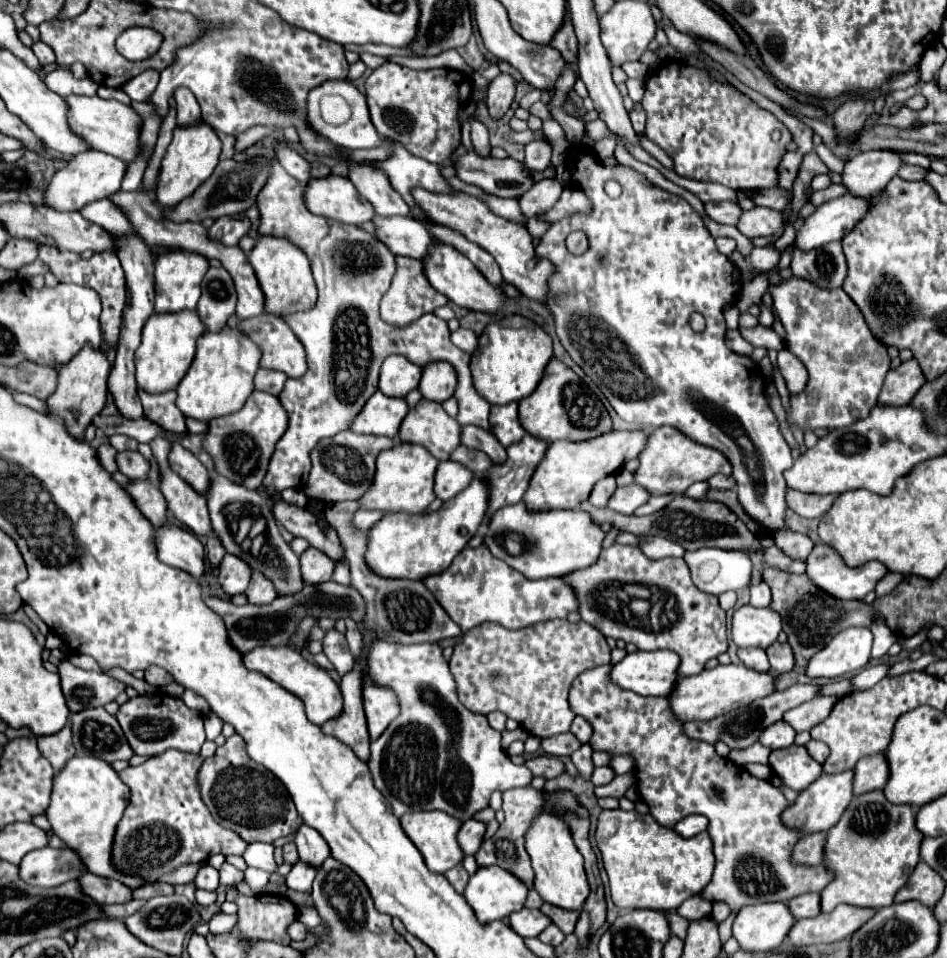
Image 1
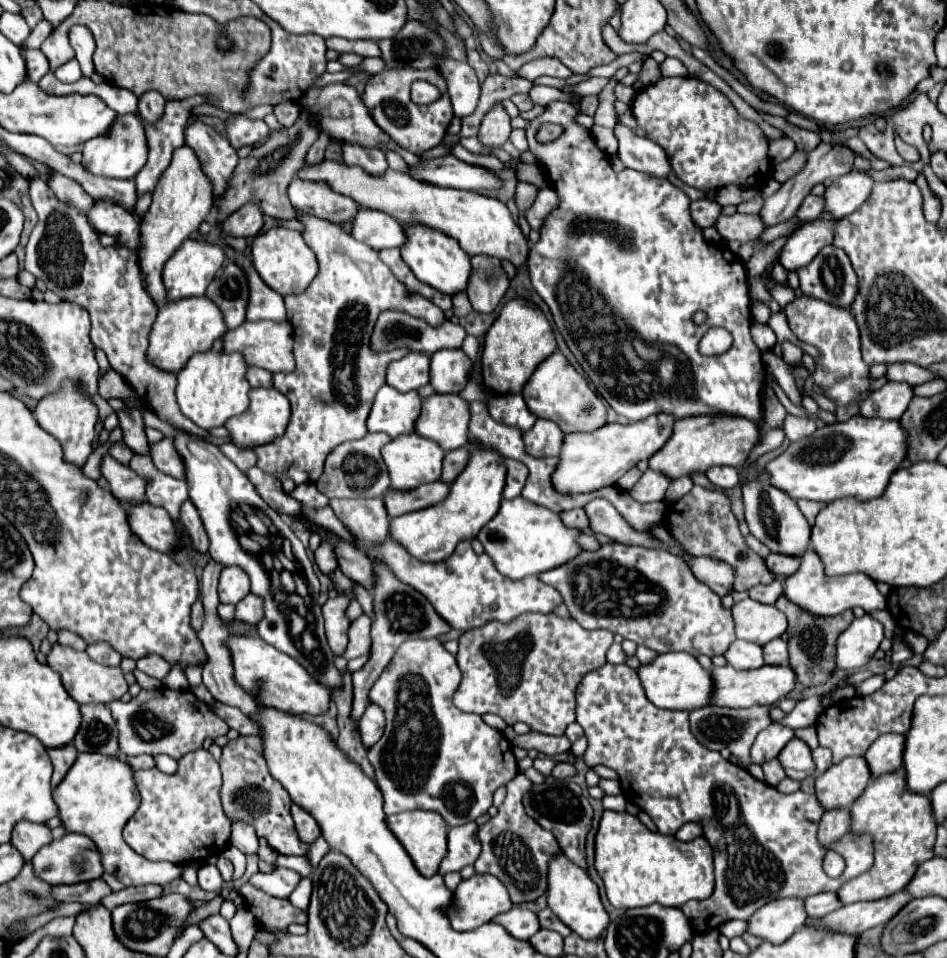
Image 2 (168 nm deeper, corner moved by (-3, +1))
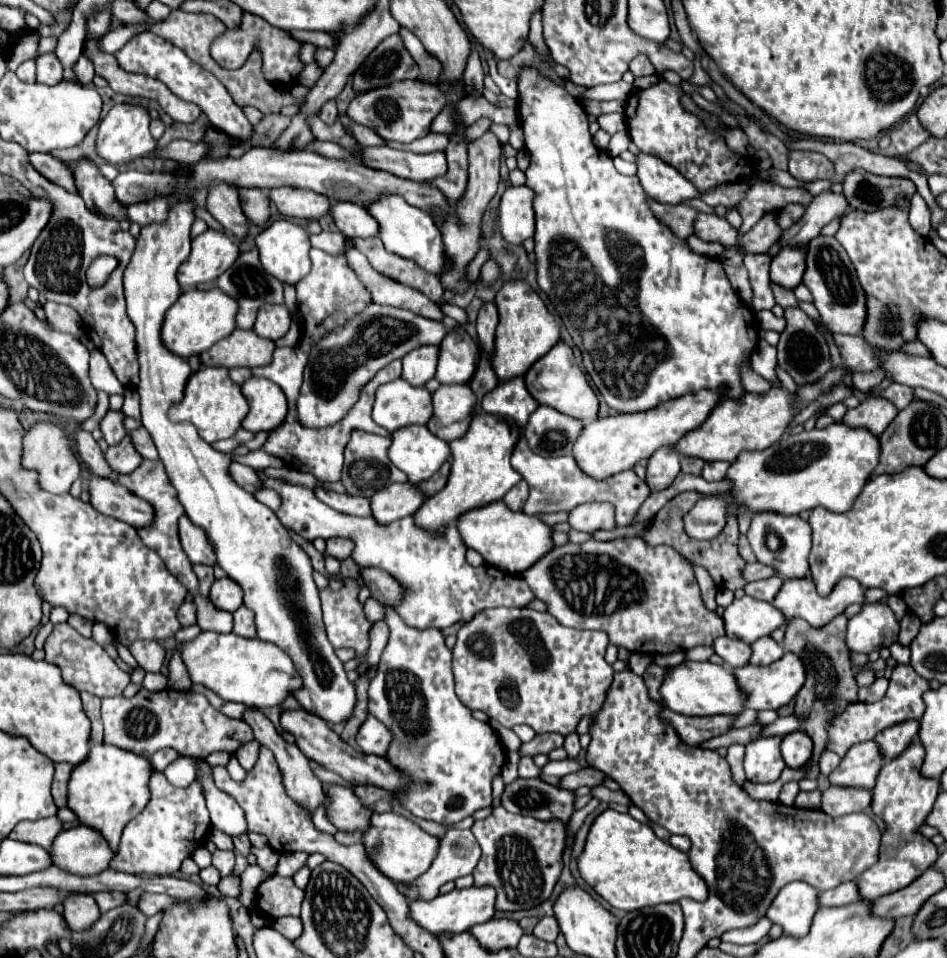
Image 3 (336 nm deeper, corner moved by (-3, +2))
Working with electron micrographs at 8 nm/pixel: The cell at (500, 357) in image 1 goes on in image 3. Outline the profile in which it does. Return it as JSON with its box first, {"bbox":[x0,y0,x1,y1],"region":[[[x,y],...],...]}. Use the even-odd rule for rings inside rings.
{"bbox":[491,281,559,381],"region":[[[509,281],[495,297],[499,309],[499,325],[495,331],[495,347],[491,355],[491,365],[499,381],[525,375],[527,369],[553,349],[559,341],[559,327],[553,315],[547,311],[545,303],[525,281]]]}

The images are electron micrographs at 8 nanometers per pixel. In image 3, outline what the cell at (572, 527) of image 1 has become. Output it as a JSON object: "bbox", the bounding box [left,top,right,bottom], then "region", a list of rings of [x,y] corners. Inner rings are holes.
{"bbox":[457,501,553,575],"region":[[[503,501],[487,505],[485,509],[473,509],[465,513],[457,521],[459,533],[467,547],[473,547],[485,563],[509,573],[519,575],[529,565],[537,563],[549,549],[553,549],[553,527],[545,525],[539,517],[531,517],[525,513],[513,513]]]}

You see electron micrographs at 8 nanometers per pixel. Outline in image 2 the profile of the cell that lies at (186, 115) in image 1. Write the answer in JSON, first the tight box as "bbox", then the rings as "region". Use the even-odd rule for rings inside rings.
{"bbox":[185,122,237,202],"region":[[[193,122],[185,130],[185,142],[197,154],[205,176],[213,186],[213,202],[223,198],[237,166],[237,152],[225,136],[203,122]]]}

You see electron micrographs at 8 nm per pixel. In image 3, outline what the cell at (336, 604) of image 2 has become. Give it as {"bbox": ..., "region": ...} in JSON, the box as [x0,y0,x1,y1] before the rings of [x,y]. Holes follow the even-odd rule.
{"bbox":[323,579,371,657],"region":[[[351,579],[345,581],[341,591],[323,589],[323,623],[327,629],[327,637],[335,649],[351,647],[357,657],[363,657],[369,645],[369,627],[371,623],[363,615],[363,605],[357,601],[359,585]]]}

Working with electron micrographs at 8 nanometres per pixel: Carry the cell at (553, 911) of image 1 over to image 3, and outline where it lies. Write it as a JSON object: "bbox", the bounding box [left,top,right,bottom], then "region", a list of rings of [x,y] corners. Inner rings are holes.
{"bbox":[533,917,559,941],"region":[[[543,917],[543,919],[535,925],[533,935],[539,937],[539,939],[545,939],[545,941],[555,941],[557,935],[559,935],[557,919],[555,919],[555,917]]]}

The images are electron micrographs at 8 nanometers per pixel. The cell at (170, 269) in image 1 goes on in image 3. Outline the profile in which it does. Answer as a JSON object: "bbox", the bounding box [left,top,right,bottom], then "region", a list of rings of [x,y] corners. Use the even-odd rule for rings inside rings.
{"bbox":[177,229,239,289],"region":[[[207,229],[205,233],[197,235],[197,237],[191,241],[191,255],[189,255],[189,259],[179,267],[177,281],[179,281],[181,289],[197,287],[199,283],[209,283],[209,281],[217,279],[221,273],[225,273],[225,269],[229,269],[237,257],[239,257],[239,247],[237,247],[237,243],[235,243],[229,235],[225,235],[223,231]]]}

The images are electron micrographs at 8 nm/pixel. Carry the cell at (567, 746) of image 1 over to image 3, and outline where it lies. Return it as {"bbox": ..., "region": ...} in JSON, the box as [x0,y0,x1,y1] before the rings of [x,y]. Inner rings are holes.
{"bbox":[517,733,563,757],"region":[[[545,733],[545,735],[535,735],[535,739],[531,739],[529,743],[523,743],[521,749],[517,751],[519,757],[531,757],[535,753],[549,753],[557,747],[563,745],[563,737],[557,733]]]}

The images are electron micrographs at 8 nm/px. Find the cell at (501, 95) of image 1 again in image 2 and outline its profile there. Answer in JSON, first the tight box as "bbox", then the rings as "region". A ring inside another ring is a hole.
{"bbox":[479,104,511,154],"region":[[[497,104],[481,122],[479,128],[479,142],[489,150],[489,154],[493,154],[497,148],[501,148],[511,134],[511,124],[509,124],[509,114],[503,110],[501,104]]]}

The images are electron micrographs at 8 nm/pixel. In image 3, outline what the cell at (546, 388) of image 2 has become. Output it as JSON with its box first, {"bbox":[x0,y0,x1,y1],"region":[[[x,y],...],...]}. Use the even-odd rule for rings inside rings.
{"bbox":[525,341,599,421],"region":[[[559,341],[545,357],[541,357],[529,373],[525,373],[525,385],[529,393],[539,401],[539,405],[549,405],[569,417],[577,417],[579,421],[591,421],[597,419],[599,413],[599,399],[595,391],[591,389],[585,373],[575,363],[573,351],[569,345]]]}

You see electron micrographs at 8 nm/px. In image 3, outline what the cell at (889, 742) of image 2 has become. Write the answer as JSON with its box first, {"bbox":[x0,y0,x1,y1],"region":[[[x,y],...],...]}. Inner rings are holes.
{"bbox":[875,721,919,761],"region":[[[903,721],[899,725],[893,725],[885,731],[881,731],[875,737],[875,743],[881,749],[883,759],[891,761],[893,757],[901,755],[901,751],[905,751],[913,743],[917,731],[919,731],[919,721]]]}

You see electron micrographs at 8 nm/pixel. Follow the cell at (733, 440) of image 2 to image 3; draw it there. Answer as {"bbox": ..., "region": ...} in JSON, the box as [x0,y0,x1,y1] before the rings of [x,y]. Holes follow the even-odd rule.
{"bbox":[673,387,793,463],"region":[[[771,387],[769,393],[745,393],[745,397],[741,397],[741,403],[721,401],[719,405],[715,405],[715,409],[699,425],[699,429],[691,429],[689,433],[685,433],[673,445],[673,449],[681,455],[699,457],[703,461],[729,461],[729,463],[733,463],[739,457],[739,453],[743,453],[743,451],[761,451],[761,449],[767,449],[769,445],[773,445],[775,441],[779,441],[791,419],[793,419],[793,395],[787,393],[785,389]]]}

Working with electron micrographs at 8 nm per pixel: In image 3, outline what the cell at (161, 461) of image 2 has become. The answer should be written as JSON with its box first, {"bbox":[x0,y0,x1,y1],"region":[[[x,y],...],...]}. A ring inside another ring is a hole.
{"bbox":[131,427,157,461],"region":[[[139,427],[139,429],[131,431],[131,437],[133,437],[133,445],[141,453],[141,457],[157,461],[157,449],[155,449],[153,439],[149,437],[149,431],[145,427]]]}

